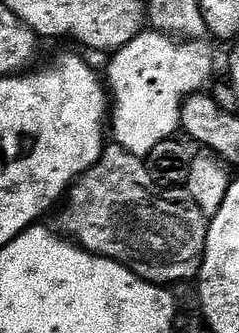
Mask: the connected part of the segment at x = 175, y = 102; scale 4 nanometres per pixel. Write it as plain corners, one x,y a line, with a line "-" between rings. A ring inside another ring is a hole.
144,31
138,33
132,41
125,43
125,47
121,47
115,53
110,54
109,60
111,61
107,65
107,73
105,72
105,81
109,86
110,96
113,98
113,121
115,117
115,123
110,124
111,129
115,132
113,137
114,144
121,146
125,151
129,151
135,157
141,157
144,159
150,158
152,151
157,147
157,143
162,141
172,140
180,132
183,124
183,104
187,102
187,98
192,97
195,93
202,93
208,87
207,84
211,81
211,72
215,69
215,61
211,58
211,49
207,46
208,42
203,39
176,39
166,33
160,33
158,31

